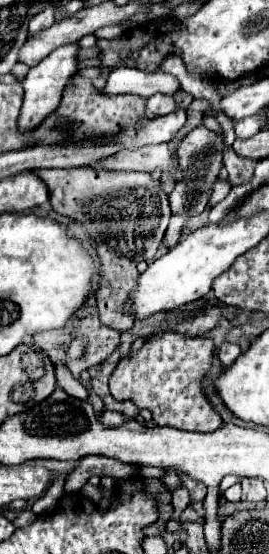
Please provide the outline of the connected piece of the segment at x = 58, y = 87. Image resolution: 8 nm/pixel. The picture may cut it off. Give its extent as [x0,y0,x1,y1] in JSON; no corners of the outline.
[17,43,79,131]

